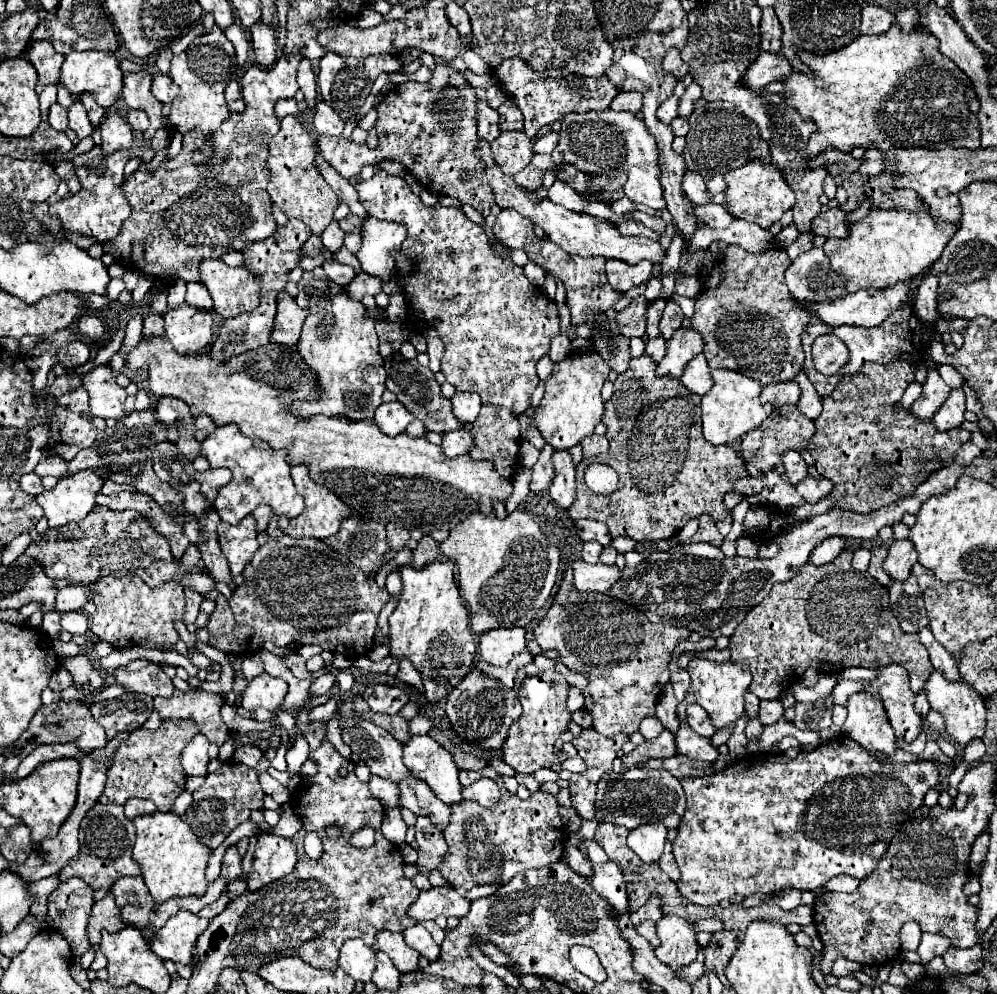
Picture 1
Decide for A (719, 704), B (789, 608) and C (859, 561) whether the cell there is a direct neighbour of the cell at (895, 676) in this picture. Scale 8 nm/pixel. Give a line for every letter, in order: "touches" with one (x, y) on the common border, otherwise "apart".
A: apart
B: touches (906, 671)
C: apart

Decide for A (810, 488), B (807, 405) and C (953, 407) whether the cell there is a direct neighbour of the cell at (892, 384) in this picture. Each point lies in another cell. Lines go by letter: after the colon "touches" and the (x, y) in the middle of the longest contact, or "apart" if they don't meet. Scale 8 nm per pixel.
A: touches (825, 495)
B: touches (821, 409)
C: touches (943, 430)

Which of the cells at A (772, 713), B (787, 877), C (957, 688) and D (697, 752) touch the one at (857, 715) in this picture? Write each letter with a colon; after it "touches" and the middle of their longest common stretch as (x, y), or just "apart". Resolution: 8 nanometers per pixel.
A: apart
B: touches (857, 742)
C: apart
D: apart

